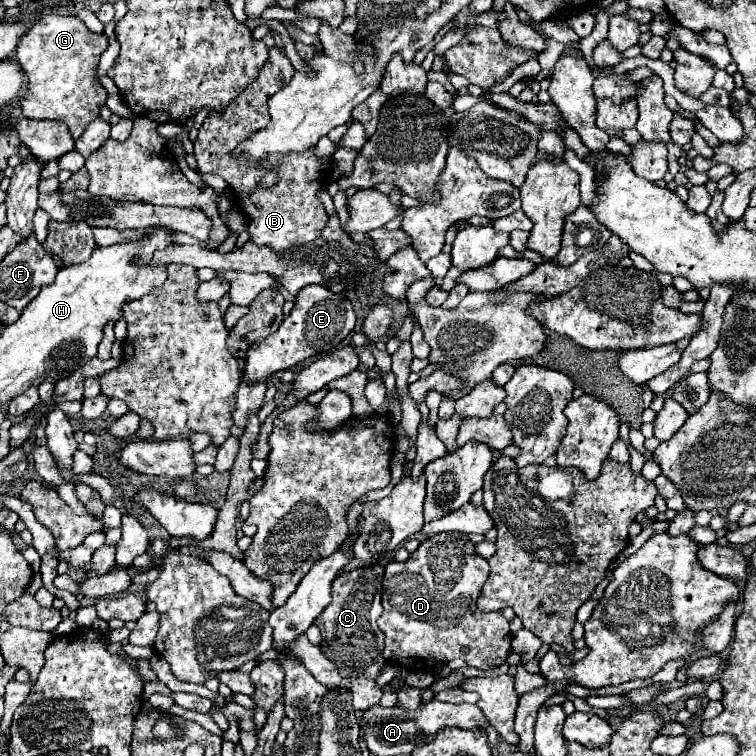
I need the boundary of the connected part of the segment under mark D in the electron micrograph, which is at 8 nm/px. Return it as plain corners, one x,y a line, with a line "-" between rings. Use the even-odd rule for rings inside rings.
460,532
436,534
422,542
406,562
394,560
386,564
382,580
384,614
378,620
380,630
386,634
384,658
406,670
428,670
430,664
434,666
436,662
450,662
454,658
462,658
468,666
480,670
490,670
504,664
506,656
510,654
512,640
508,620
504,620
500,612
484,614
476,608
476,600
488,574
488,562
476,554
474,544

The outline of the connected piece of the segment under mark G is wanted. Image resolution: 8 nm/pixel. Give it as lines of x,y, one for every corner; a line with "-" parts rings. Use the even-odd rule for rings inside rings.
42,16
38,24
16,46
16,58
28,76
28,90
20,98
22,116
36,120
60,120
78,140
86,126
100,116
106,90
94,80
92,72
108,48
106,34
94,34
80,18

